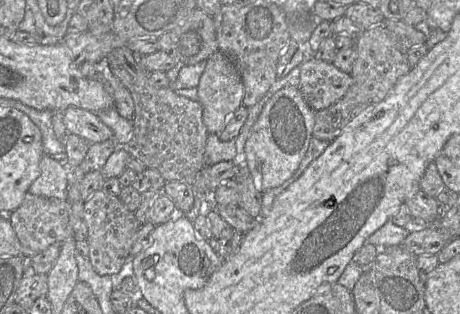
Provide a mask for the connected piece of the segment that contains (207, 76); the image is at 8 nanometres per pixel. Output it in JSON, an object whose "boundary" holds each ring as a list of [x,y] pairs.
{"boundary":[[[217,50],[206,61],[198,86],[198,102],[202,107],[203,123],[209,134],[219,134],[229,117],[243,105],[244,86],[235,64]]]}

